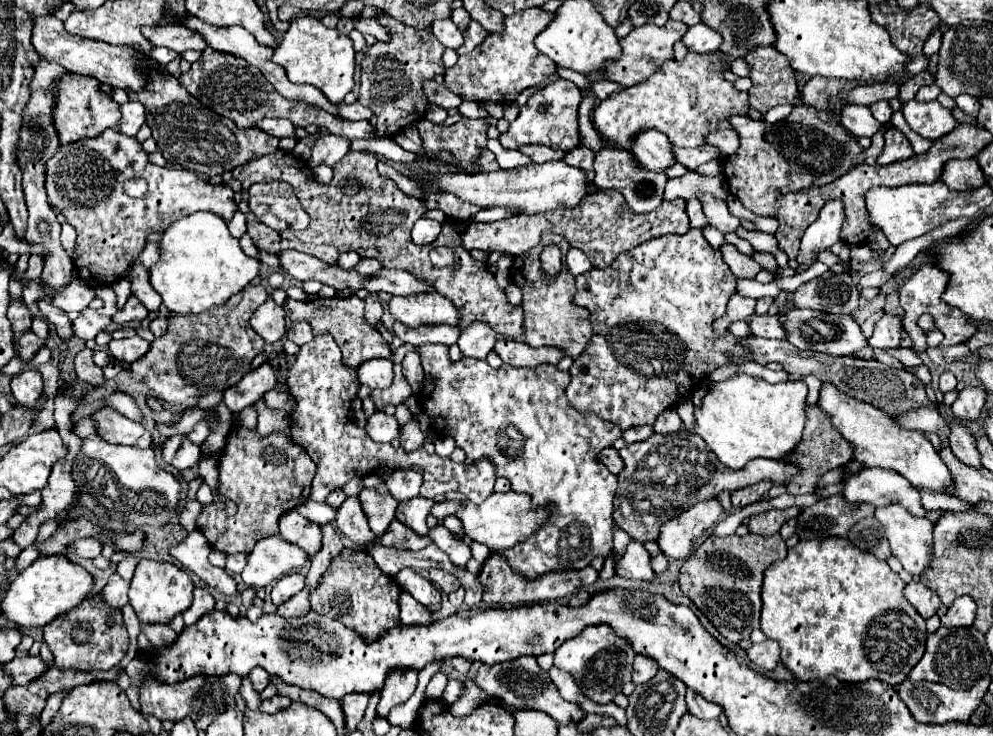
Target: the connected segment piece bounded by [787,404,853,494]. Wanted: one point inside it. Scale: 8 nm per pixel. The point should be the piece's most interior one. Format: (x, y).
(822, 448)

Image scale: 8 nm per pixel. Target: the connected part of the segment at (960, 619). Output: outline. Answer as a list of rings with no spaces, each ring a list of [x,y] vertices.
[[[959,596],[953,606],[947,610],[945,616],[941,616],[941,624],[947,628],[959,628],[959,626],[971,626],[973,616],[977,612],[977,604],[971,596]]]

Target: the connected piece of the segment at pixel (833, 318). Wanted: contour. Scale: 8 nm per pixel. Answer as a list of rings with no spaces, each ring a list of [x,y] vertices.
[[[781,290],[775,298],[775,304],[779,308],[779,314],[783,314],[785,320],[785,330],[787,330],[787,340],[801,348],[801,350],[815,350],[821,354],[829,356],[853,356],[859,350],[867,346],[867,338],[863,336],[859,324],[855,322],[853,316],[845,314],[827,314],[827,312],[817,312],[817,310],[807,310],[807,308],[797,308],[797,306],[787,306],[789,292]]]

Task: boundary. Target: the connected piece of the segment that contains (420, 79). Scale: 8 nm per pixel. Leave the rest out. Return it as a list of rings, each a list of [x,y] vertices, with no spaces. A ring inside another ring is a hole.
[[[387,13],[375,16],[375,20],[389,32],[389,40],[375,42],[365,52],[365,58],[361,62],[359,102],[367,108],[373,108],[375,116],[371,124],[375,126],[377,136],[395,136],[403,128],[425,118],[429,102],[423,92],[423,82],[445,74],[445,64],[441,60],[445,46],[431,32],[427,32],[425,40],[419,30],[399,24]]]

